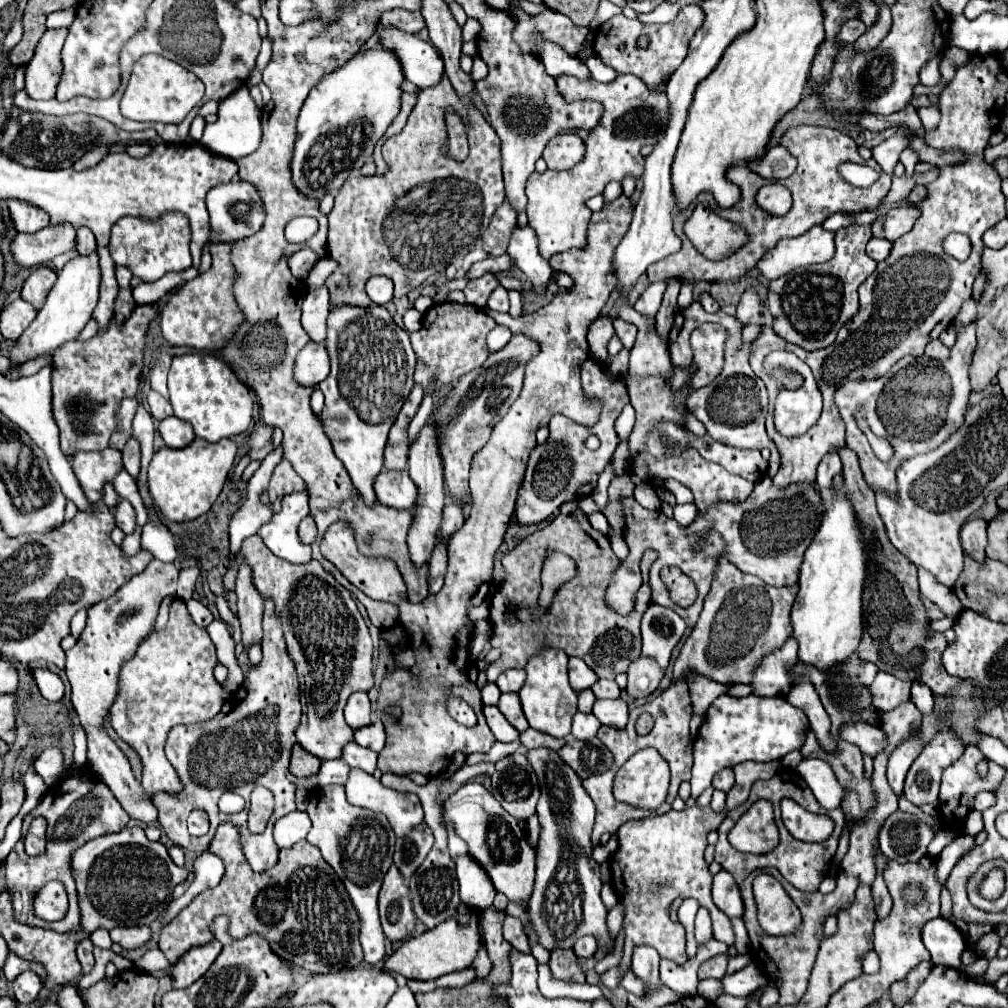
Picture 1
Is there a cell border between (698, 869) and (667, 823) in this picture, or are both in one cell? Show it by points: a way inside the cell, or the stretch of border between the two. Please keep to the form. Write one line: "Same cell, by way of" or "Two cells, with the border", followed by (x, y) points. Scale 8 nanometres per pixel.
Same cell, by way of (694, 872), (672, 836)

